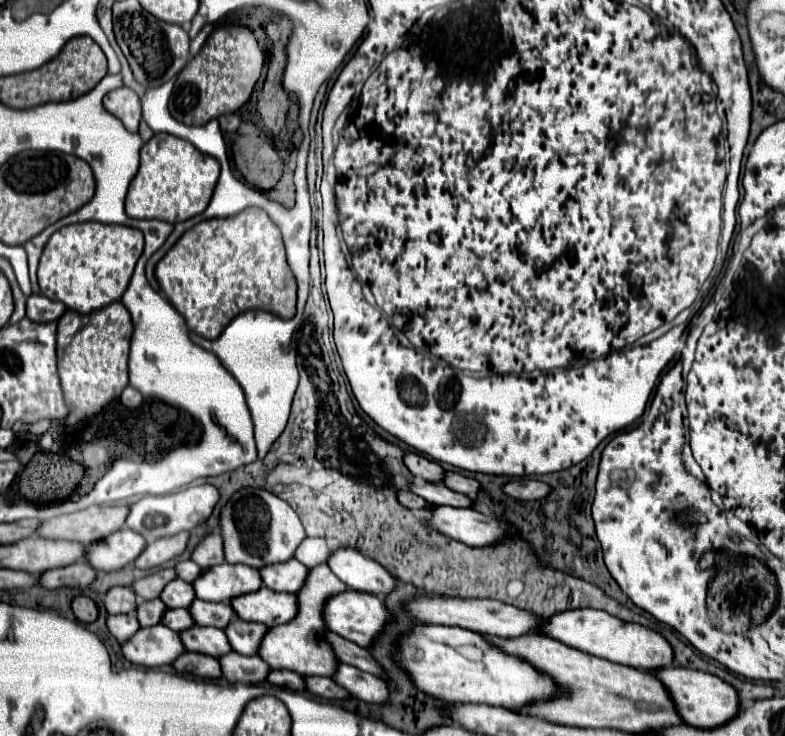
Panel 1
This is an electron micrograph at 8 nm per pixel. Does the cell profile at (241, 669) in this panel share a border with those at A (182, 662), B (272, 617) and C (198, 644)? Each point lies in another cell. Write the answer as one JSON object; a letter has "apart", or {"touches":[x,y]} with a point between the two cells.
{"A":{"touches":[220,668]},"B":"apart","C":{"touches":[225,654]}}

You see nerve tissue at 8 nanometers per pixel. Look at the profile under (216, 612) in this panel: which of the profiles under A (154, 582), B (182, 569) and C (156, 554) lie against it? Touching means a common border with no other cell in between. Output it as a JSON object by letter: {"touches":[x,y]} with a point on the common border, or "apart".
{"A":"apart","B":"apart","C":"apart"}

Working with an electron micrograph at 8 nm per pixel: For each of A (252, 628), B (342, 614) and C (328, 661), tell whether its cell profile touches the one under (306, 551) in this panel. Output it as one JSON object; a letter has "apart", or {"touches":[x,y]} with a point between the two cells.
{"A":"apart","B":"apart","C":{"touches":[317,565]}}

